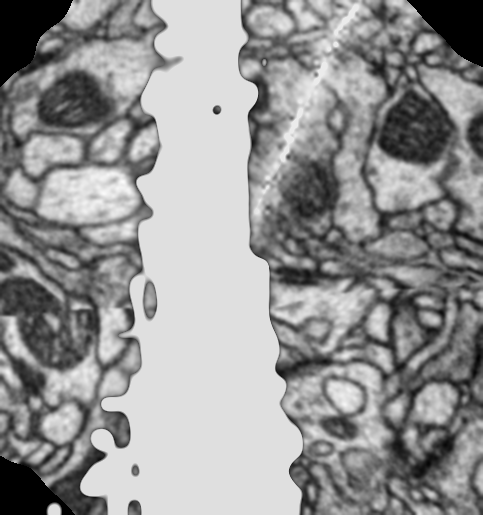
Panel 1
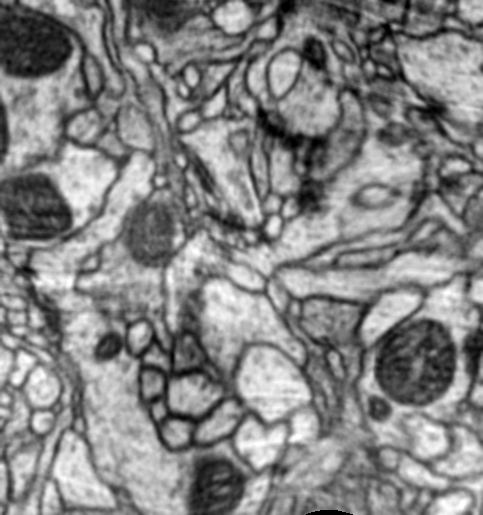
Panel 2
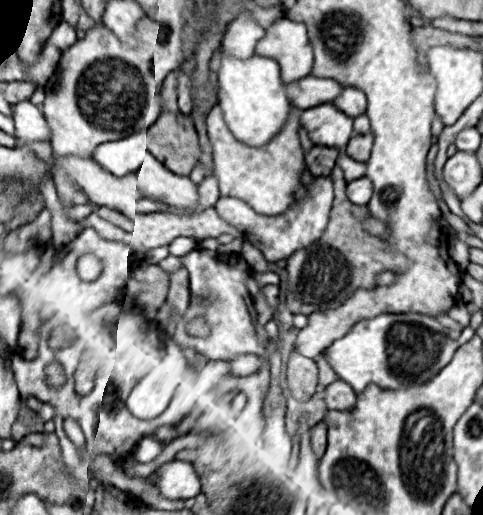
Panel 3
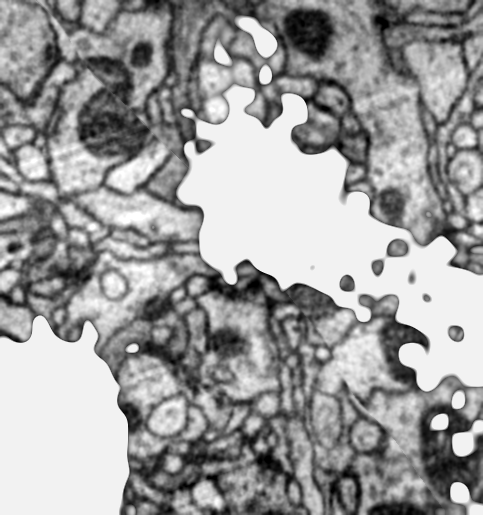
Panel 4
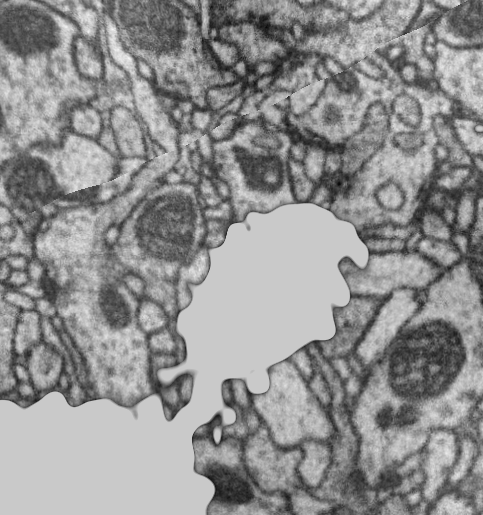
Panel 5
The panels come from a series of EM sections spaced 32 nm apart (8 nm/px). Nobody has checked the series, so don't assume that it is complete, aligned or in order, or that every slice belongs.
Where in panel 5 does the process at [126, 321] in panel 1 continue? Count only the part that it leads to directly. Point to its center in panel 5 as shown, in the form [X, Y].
[396, 311]

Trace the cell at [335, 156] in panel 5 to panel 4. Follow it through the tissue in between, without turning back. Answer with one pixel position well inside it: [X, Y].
[159, 337]

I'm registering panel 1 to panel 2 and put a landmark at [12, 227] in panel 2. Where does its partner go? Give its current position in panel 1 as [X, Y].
[416, 99]

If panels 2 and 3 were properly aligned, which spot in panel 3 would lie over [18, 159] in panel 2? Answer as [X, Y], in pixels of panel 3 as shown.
[401, 401]

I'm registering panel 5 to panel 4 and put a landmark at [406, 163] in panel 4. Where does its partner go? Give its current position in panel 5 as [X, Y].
[107, 359]

